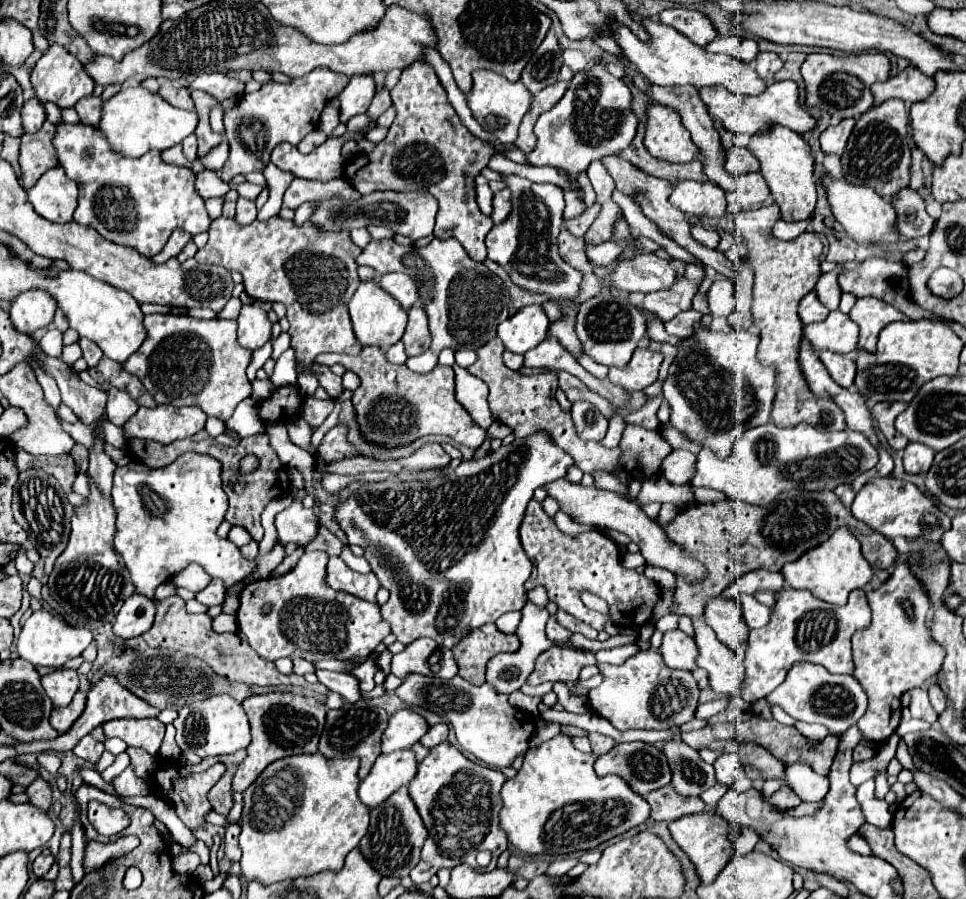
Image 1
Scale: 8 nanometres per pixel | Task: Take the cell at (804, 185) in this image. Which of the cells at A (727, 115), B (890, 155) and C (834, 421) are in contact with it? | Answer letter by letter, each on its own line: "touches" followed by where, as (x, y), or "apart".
A: touches (782, 126)
B: apart
C: touches (778, 208)

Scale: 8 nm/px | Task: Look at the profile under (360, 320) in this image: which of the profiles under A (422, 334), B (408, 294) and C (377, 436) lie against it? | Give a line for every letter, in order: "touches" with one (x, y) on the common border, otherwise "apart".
A: touches (405, 326)
B: touches (391, 295)
C: touches (375, 345)

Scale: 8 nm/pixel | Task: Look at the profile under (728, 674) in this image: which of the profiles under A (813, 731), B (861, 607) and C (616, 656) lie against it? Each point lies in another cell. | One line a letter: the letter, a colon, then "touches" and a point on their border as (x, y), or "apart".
A: apart
B: touches (743, 678)
C: apart

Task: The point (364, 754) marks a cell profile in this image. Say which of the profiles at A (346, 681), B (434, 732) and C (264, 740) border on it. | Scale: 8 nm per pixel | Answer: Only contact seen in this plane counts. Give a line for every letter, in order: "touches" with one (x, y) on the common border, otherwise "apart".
A: touches (353, 702)
B: apart
C: touches (322, 731)

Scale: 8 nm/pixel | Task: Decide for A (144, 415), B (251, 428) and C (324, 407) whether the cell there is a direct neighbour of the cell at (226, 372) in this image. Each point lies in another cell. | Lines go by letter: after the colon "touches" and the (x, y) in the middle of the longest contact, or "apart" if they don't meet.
A: touches (185, 406)
B: touches (235, 407)
C: apart

